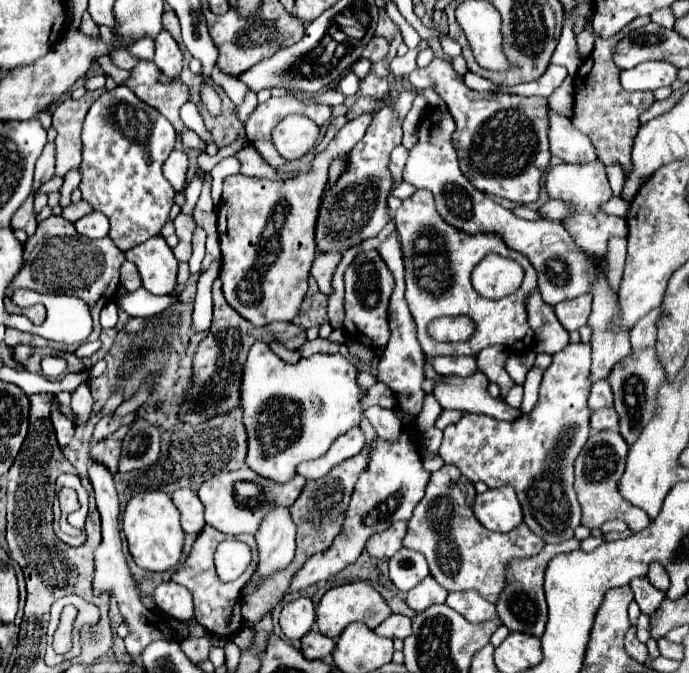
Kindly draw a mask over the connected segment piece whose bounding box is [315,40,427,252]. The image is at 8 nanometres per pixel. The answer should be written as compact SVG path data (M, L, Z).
M423 40L417 50L409 50L405 56L395 56L391 60L391 72L395 74L395 80L399 82L399 100L397 100L397 114L389 106L381 108L373 114L373 120L359 144L349 154L349 170L329 186L329 192L323 196L323 204L317 218L317 248L319 252L331 252L331 250L347 250L355 244L361 244L367 238L373 238L389 220L387 214L387 194L393 186L391 174L389 174L389 154L395 146L401 144L401 122L405 114L411 110L415 94L403 90L401 76L409 74L417 68L415 58L421 48L427 48L427 42Z

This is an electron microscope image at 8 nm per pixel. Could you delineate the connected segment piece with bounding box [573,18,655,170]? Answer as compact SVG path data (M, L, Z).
M649 18L633 20L621 34L613 38L595 38L595 46L589 58L583 60L581 68L573 78L575 90L575 120L573 126L589 136L593 146L597 146L597 156L605 160L605 166L619 162L625 170L631 170L631 146L633 138L639 130L639 116L645 112L653 102L653 92L627 92L619 84L619 68L613 62L613 46L621 40L629 30L635 30L643 24L649 24Z

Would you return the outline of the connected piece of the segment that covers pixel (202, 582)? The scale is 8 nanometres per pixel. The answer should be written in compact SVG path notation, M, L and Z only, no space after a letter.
M205 526L203 532L199 534L197 542L193 544L193 550L189 554L189 558L185 560L185 564L173 574L173 582L185 586L187 590L191 590L193 594L193 600L195 600L195 620L211 634L217 634L217 636L225 636L225 638L231 638L243 624L243 618L241 618L241 588L243 584L247 582L247 578L251 578L253 570L255 570L255 564L257 564L257 556L253 556L253 562L249 564L249 568L241 574L241 578L233 580L233 582L221 582L215 574L215 564L213 564L213 552L217 548L219 542L223 542L225 538L231 538L231 536L225 536L221 532L217 532L215 528L211 526Z

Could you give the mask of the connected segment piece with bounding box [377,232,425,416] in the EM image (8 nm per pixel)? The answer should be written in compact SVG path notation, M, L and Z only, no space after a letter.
M393 232L381 246L379 246L379 254L385 260L385 264L389 266L389 270L395 276L395 290L391 294L391 304L389 304L389 326L391 326L391 340L383 350L383 358L379 360L377 366L377 378L379 382L387 384L399 400L399 406L413 414L419 416L421 412L421 404L423 404L423 396L425 392L421 390L421 384L425 380L423 376L423 350L417 342L417 328L413 326L413 316L409 314L409 306L405 302L405 280L403 280L403 260L401 260L401 248L399 248L399 240L397 240L397 232Z

